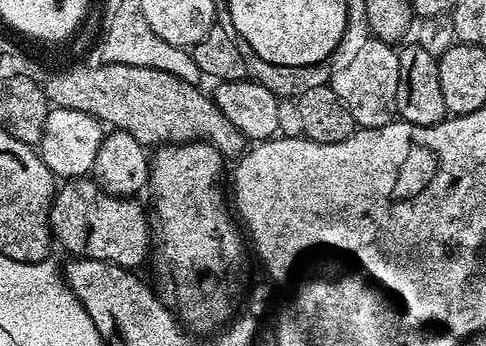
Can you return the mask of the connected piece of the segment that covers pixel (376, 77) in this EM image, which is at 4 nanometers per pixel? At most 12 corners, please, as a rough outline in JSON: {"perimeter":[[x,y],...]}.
{"perimeter":[[371,37],[329,86],[356,128],[396,122],[399,51]]}

